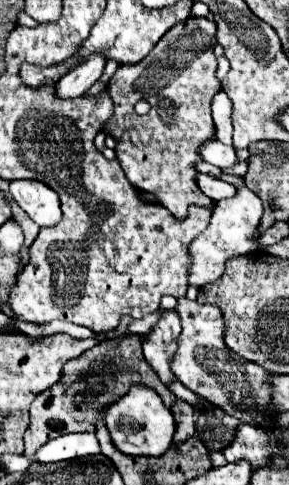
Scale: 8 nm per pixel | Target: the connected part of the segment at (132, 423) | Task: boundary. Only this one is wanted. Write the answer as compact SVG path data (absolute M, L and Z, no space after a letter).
M134 385L126 395L122 395L106 415L106 425L110 431L110 437L114 445L126 453L126 455L146 455L146 457L160 457L164 455L174 439L176 423L172 411L164 405L160 395L146 387L146 385Z

